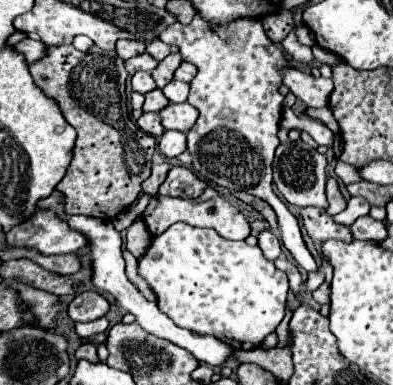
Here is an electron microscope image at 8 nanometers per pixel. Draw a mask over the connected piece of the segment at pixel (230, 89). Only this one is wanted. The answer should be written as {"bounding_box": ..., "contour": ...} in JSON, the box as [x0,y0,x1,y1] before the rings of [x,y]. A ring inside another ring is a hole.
{"bounding_box":[159,16,319,272],"contour":[[[195,16],[189,26],[171,24],[159,34],[165,44],[177,44],[183,60],[195,64],[199,70],[191,82],[191,94],[187,100],[199,110],[195,126],[187,132],[187,150],[193,156],[193,172],[207,178],[211,184],[229,190],[241,188],[269,202],[277,214],[285,248],[301,268],[315,272],[319,268],[303,242],[299,220],[271,188],[271,168],[275,148],[279,146],[277,132],[283,112],[283,94],[279,92],[283,84],[281,70],[289,68],[289,62],[283,50],[267,38],[261,22],[239,20],[227,30],[229,40],[221,40],[217,32],[207,28],[205,20]]]}

